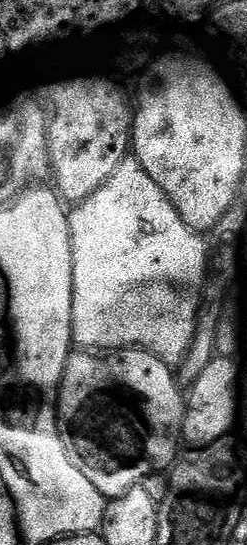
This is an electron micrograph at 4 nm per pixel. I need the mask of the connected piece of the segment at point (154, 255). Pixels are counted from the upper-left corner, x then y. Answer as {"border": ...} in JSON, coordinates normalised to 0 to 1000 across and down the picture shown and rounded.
{"border":[[[543,288],[502,292],[474,310],[474,317],[457,317],[457,325],[441,325],[441,332],[425,332],[425,339],[409,339],[409,347],[393,347],[393,354],[377,354],[336,372],[316,374],[283,389],[279,400],[287,404],[287,455],[296,457],[291,624],[324,639],[381,640],[401,648],[462,648],[486,640],[575,640],[619,648],[680,670],[737,668],[765,633],[781,626],[798,572],[806,572],[826,519],[846,503],[842,440],[749,407],[733,391],[717,391],[717,383],[684,369],[684,361],[668,361],[652,339],[636,339],[636,332],[619,332],[619,325],[603,325],[603,317],[587,317],[579,305]]]}

